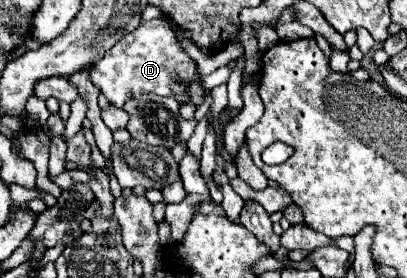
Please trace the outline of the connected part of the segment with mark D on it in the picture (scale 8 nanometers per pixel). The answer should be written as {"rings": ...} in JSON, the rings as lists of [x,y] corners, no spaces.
{"rings":[[[154,18],[142,22],[136,30],[126,34],[114,48],[110,48],[102,60],[90,68],[92,84],[110,100],[112,106],[124,108],[130,98],[154,92],[160,96],[172,96],[178,104],[190,102],[186,88],[200,80],[200,70],[196,60],[192,60],[182,48],[174,28],[164,18]]]}

